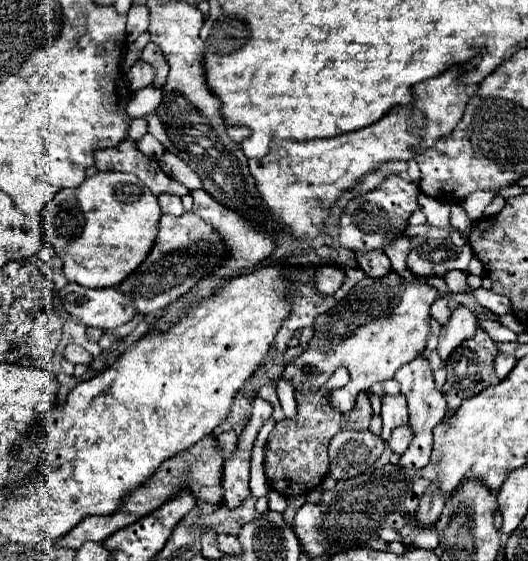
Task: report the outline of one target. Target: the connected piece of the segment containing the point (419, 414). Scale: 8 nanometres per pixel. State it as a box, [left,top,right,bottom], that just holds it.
[396,355,446,469]

